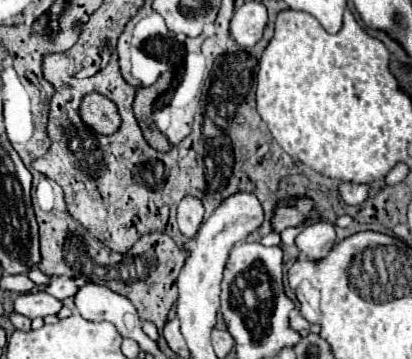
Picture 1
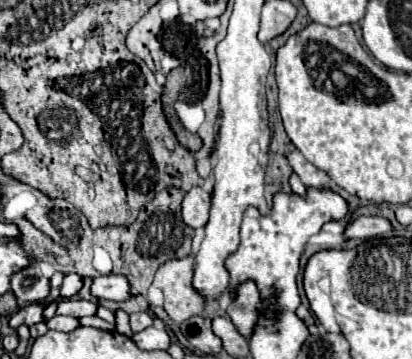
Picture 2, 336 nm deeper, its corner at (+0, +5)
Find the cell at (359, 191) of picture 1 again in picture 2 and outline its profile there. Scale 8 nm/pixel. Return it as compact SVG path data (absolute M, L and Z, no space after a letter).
M294 150L290 156L288 156L288 160L290 160L290 166L294 168L294 172L300 176L300 180L302 180L302 184L306 186L306 188L328 188L328 184L330 184L330 176L326 174L326 172L322 172L322 170L318 170L314 164L310 164L308 160L304 160L304 156L298 152L298 150Z

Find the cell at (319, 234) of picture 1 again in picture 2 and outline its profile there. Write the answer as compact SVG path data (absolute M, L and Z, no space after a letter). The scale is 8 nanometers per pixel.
M360 216L360 218L356 218L356 220L346 224L344 236L346 238L368 240L368 238L376 238L376 236L388 232L390 228L392 228L390 222L380 218L380 216Z

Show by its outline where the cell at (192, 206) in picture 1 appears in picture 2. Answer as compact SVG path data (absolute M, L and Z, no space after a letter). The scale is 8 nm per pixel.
M200 186L190 188L182 200L182 218L190 228L202 228L208 220L210 210L210 192Z

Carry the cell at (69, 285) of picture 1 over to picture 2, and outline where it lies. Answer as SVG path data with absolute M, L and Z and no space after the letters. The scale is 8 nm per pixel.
M108 274L108 276L98 276L92 280L90 286L90 294L96 298L104 298L104 300L126 300L132 296L130 284L124 276L116 276L116 274Z

